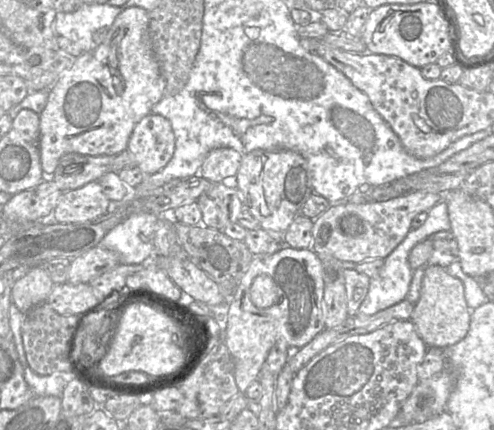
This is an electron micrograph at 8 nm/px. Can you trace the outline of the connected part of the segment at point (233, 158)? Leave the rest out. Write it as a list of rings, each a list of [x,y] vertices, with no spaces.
[[[216,148],[208,153],[198,174],[211,183],[220,183],[228,177],[235,177],[242,154],[232,148]]]

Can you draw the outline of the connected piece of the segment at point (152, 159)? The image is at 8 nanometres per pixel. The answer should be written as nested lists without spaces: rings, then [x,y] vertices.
[[[154,113],[144,116],[135,125],[127,150],[135,156],[136,167],[145,175],[163,169],[175,150],[175,136],[170,121]]]

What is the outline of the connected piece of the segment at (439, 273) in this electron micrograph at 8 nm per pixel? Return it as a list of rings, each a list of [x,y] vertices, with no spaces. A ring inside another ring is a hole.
[[[426,265],[420,290],[420,298],[414,305],[410,320],[428,347],[441,349],[452,346],[462,340],[469,331],[470,314],[463,283],[447,274],[445,269],[435,265]]]

